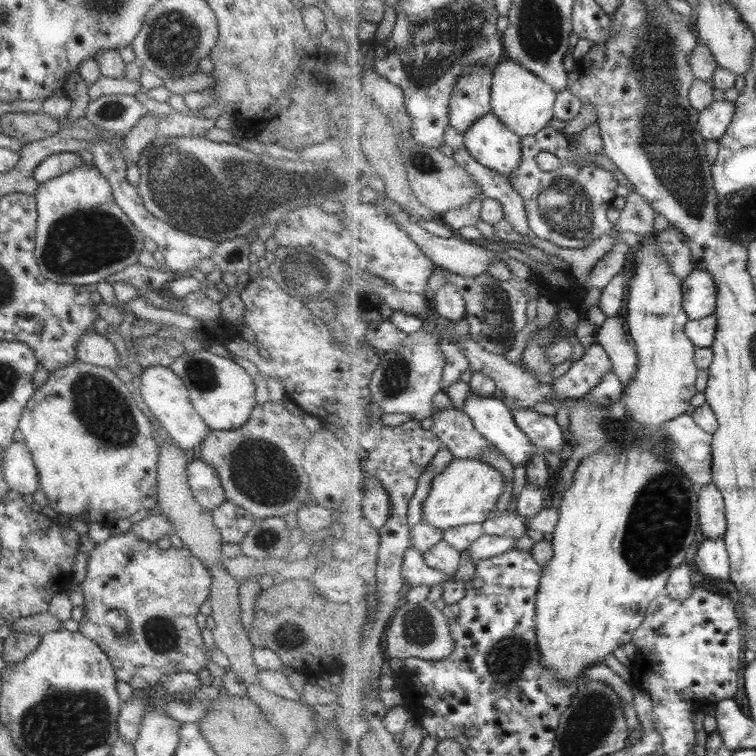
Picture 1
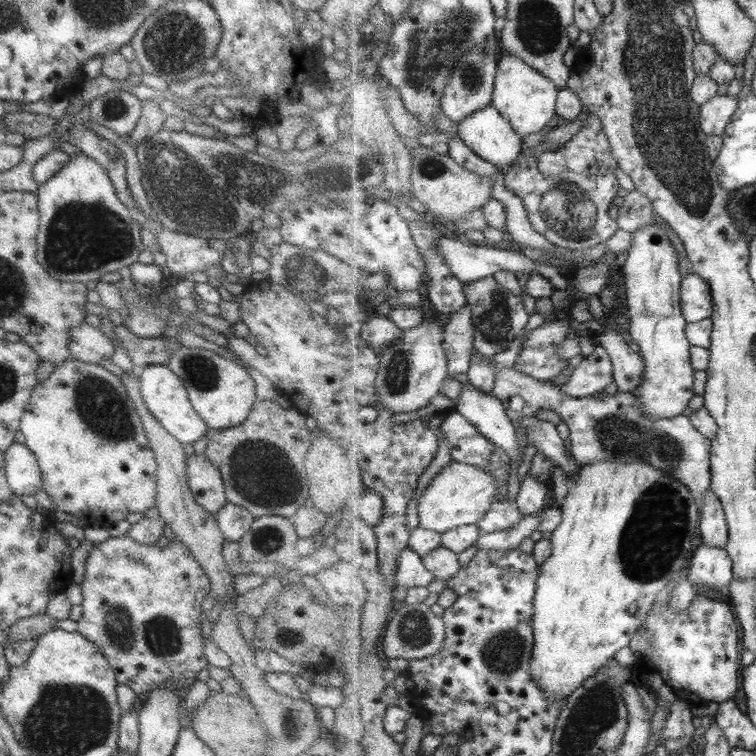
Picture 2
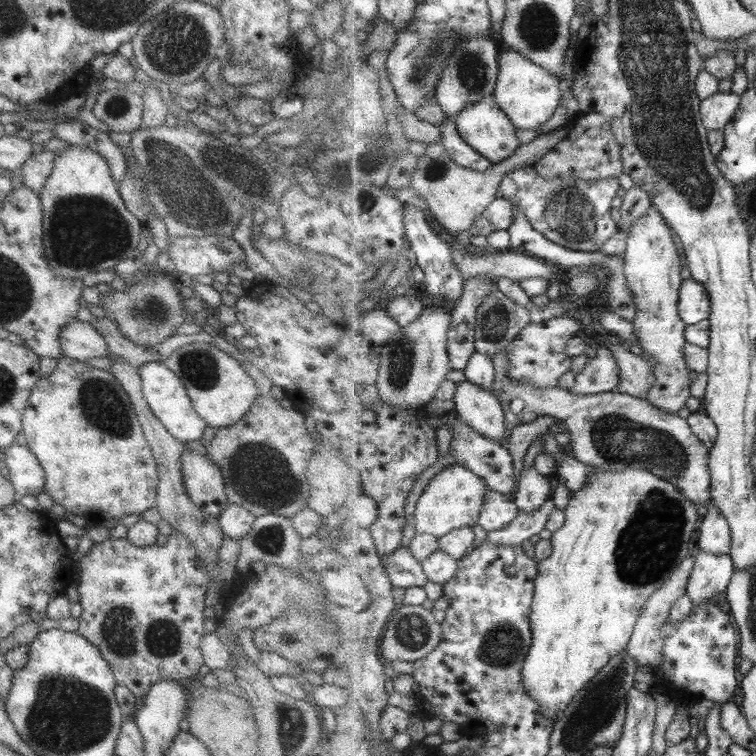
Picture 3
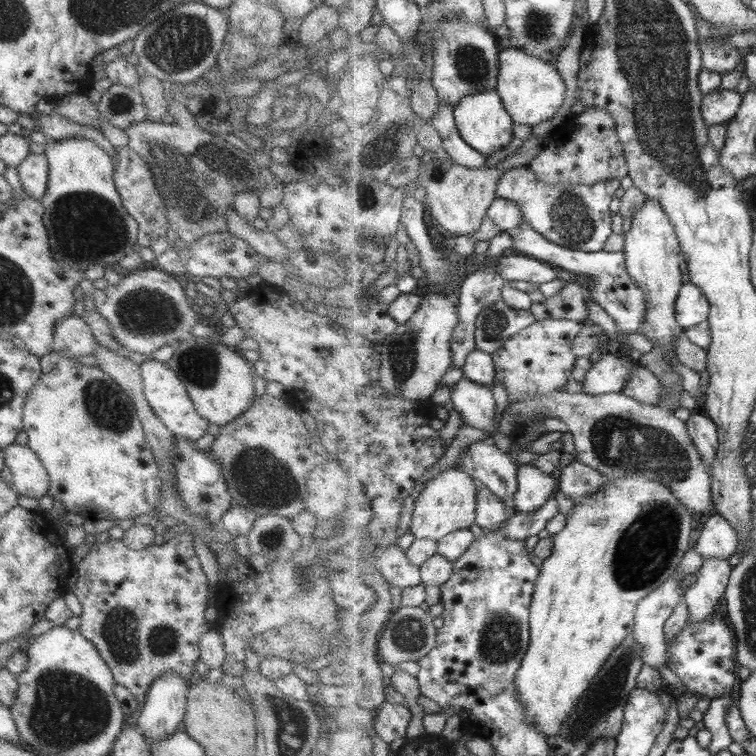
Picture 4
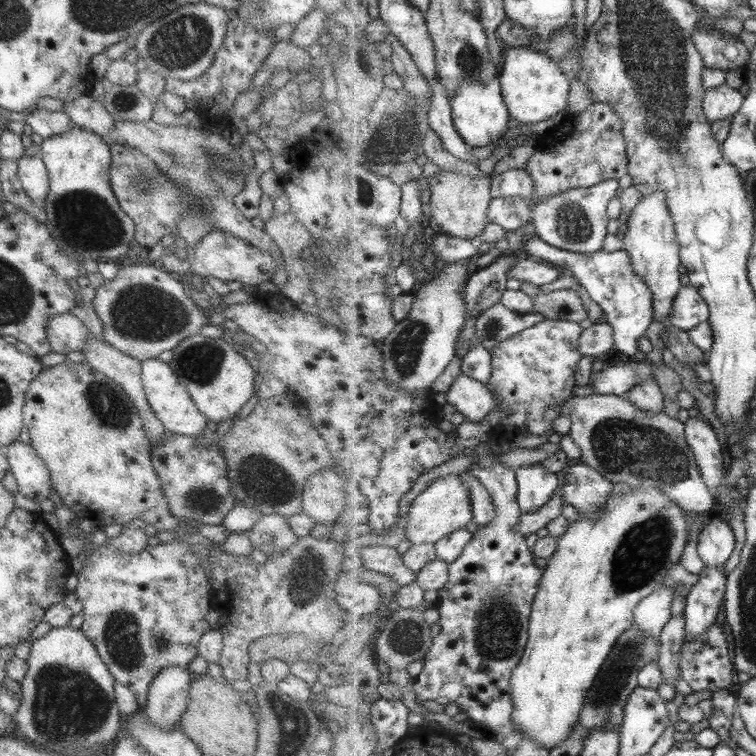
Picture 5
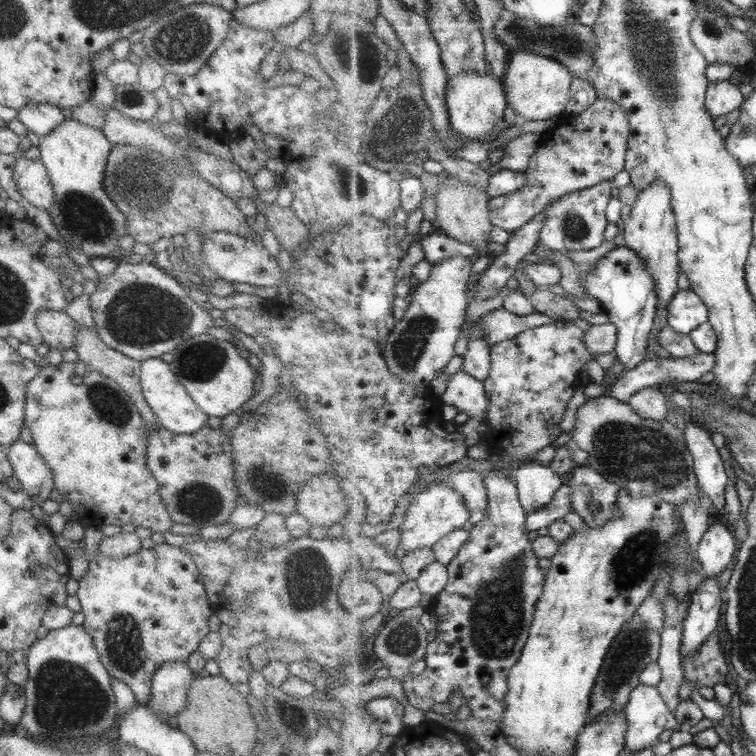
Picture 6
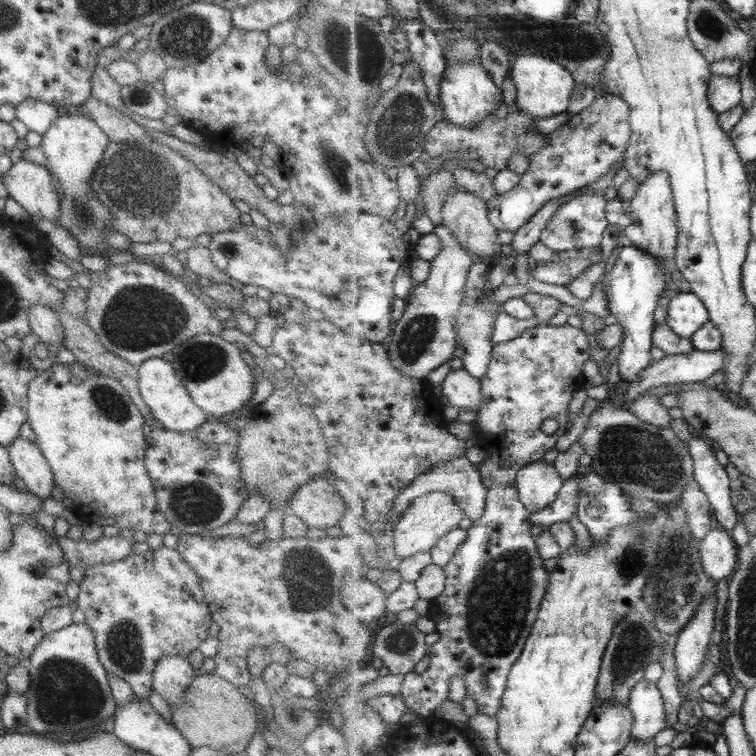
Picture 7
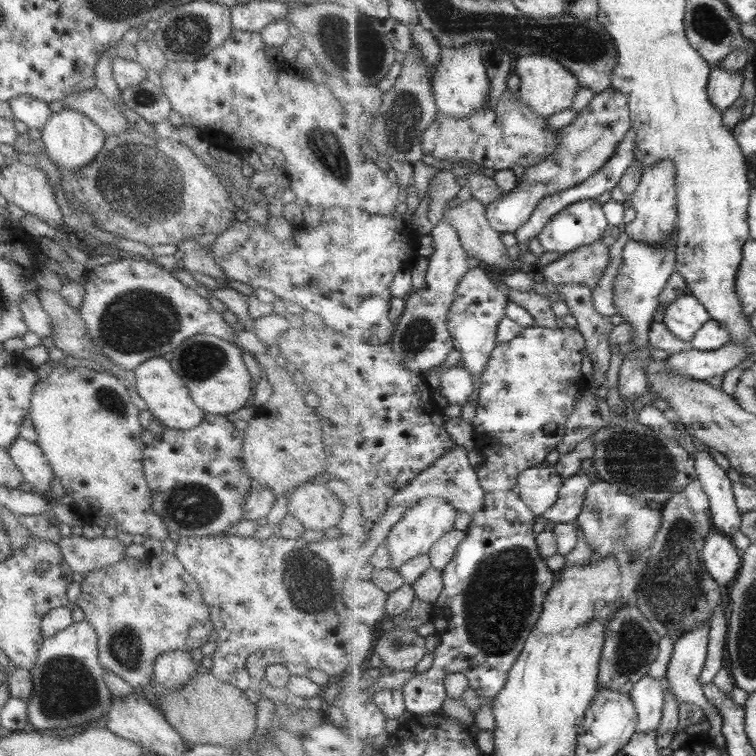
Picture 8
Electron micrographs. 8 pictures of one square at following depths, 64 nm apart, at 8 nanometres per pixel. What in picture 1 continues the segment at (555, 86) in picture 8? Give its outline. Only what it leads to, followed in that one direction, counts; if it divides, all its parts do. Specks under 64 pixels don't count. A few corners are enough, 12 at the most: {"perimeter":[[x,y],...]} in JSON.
{"perimeter":[[510,58],[495,68],[492,111],[515,134],[555,123],[558,92]]}

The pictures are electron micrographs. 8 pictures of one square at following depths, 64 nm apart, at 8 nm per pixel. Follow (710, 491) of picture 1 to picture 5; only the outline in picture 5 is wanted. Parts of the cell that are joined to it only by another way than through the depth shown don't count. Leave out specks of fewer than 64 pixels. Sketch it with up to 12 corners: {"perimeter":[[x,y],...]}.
{"perimeter":[[717,514],[701,531],[706,567],[724,565],[737,548],[731,524]]}

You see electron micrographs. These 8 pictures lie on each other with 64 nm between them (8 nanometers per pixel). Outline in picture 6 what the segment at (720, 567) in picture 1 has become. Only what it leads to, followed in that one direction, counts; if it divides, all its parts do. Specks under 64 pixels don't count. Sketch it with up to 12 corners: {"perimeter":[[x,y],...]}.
{"perimeter":[[707,576],[682,624],[683,664],[715,634],[721,586]]}

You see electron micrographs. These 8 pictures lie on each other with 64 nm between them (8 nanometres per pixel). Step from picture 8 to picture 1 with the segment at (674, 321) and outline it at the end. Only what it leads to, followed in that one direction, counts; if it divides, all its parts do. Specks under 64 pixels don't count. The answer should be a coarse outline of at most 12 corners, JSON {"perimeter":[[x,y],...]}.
{"perimeter":[[693,269],[682,280],[689,320],[717,312],[717,283]]}

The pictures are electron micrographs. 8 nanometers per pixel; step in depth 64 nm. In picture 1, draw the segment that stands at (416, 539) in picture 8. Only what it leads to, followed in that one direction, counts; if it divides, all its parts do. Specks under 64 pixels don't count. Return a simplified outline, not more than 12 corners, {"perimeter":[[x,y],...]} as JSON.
{"perimeter":[[455,459],[432,479],[422,520],[485,523],[505,490],[487,462]]}

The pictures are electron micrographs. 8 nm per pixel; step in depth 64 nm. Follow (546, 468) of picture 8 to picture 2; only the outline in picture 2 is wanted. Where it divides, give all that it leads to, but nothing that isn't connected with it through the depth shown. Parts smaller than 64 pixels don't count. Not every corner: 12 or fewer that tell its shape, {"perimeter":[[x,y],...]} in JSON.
{"perimeter":[[528,473],[515,503],[523,516],[538,514],[548,503],[545,481]]}

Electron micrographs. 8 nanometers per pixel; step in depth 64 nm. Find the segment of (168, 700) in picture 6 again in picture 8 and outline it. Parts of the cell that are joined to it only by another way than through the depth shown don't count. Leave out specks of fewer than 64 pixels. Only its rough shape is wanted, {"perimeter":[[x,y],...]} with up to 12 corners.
{"perimeter":[[175,650],[155,659],[152,680],[169,690],[196,674],[190,652]]}

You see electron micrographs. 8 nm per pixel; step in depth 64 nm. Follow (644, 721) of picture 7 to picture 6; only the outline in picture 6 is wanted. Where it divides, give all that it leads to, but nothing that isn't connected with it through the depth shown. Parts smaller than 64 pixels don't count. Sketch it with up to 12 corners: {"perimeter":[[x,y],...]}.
{"perimeter":[[641,682],[625,711],[627,752],[679,724],[656,685]]}

